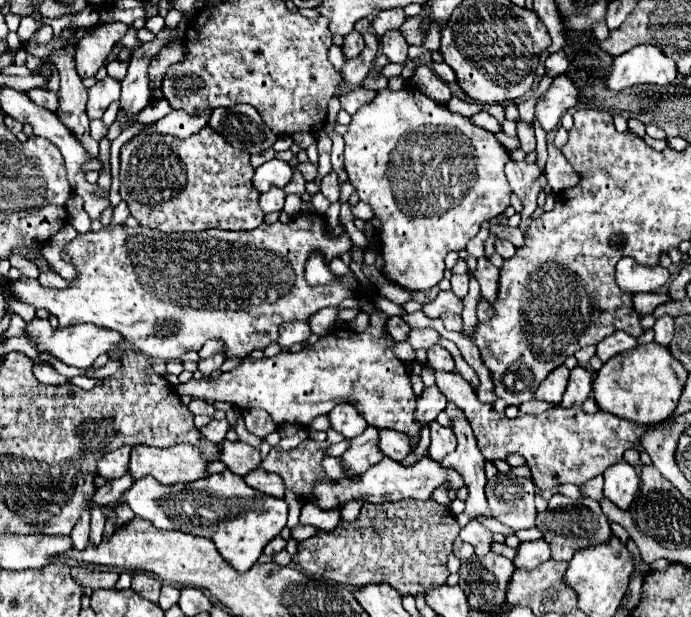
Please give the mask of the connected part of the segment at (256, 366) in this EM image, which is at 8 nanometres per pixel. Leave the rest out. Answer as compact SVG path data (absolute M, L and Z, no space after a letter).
M374 312L370 316L370 328L362 334L356 334L352 330L336 330L330 332L326 336L322 336L316 344L312 344L306 350L300 352L290 352L290 350L282 350L278 356L272 358L244 358L244 362L234 368L232 372L224 372L220 374L216 380L208 380L208 378L200 378L200 380L190 380L186 384L178 384L176 392L178 396L190 396L190 398L198 398L214 402L214 400L224 400L230 402L238 408L260 408L266 410L276 426L284 426L284 424L298 424L298 426L310 426L310 422L320 416L320 414L328 414L336 404L340 402L350 402L370 426L376 428L390 428L396 432L404 432L410 438L418 440L420 438L420 426L414 420L414 410L416 410L416 396L412 392L412 384L408 378L408 368L404 368L404 364L392 354L390 346L392 346L392 338L386 336L384 324L386 318L382 312Z

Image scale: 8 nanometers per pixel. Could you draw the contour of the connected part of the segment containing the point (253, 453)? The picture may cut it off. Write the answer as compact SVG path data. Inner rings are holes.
M222 440L218 448L220 448L220 460L238 476L246 476L250 470L258 468L262 462L260 450L250 448L244 442Z

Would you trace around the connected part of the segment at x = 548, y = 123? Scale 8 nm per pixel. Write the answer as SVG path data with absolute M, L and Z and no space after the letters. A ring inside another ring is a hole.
M568 76L554 78L546 94L542 94L536 102L534 122L538 122L544 132L554 130L562 118L562 112L566 112L566 108L572 108L576 104L576 98L578 90Z

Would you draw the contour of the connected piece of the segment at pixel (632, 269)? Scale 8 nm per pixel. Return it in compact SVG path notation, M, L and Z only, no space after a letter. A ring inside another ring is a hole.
M622 258L616 264L616 284L624 292L656 292L670 278L668 270L658 266L642 266L632 258Z

